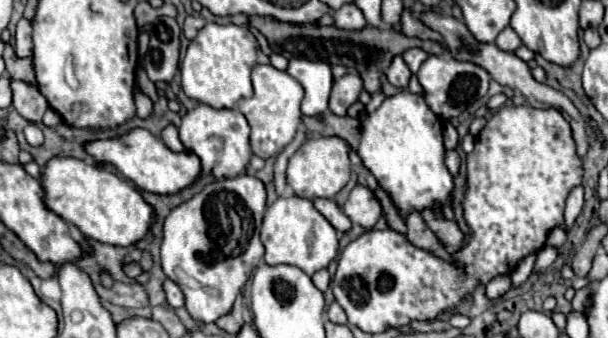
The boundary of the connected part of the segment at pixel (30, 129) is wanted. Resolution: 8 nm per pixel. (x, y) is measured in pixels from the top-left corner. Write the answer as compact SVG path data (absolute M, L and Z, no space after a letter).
M29 123L23 130L27 142L33 146L40 146L44 142L44 135L39 126L35 123Z

